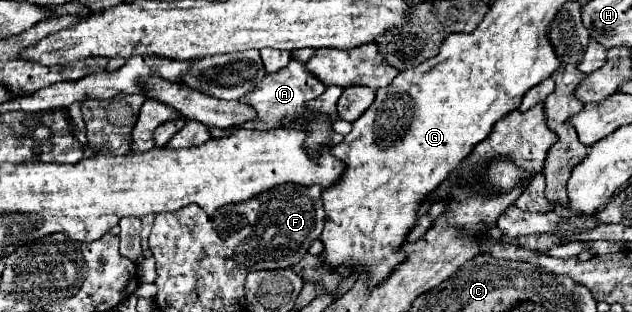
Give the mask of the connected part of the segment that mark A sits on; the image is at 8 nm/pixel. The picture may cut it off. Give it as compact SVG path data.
M291 59L291 63L287 67L279 69L277 73L265 75L261 79L261 83L255 87L255 91L251 91L251 95L245 95L241 99L243 103L247 101L251 107L255 107L255 111L259 115L259 119L255 123L247 123L243 127L247 127L247 129L273 129L273 127L279 127L283 119L291 119L291 117L301 115L305 111L303 109L305 103L317 99L323 91L325 91L325 85L305 69L305 63L299 61L299 59Z

